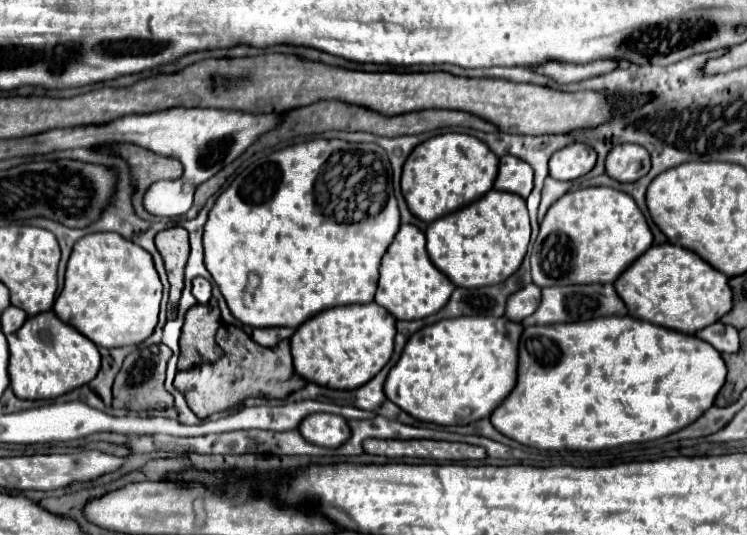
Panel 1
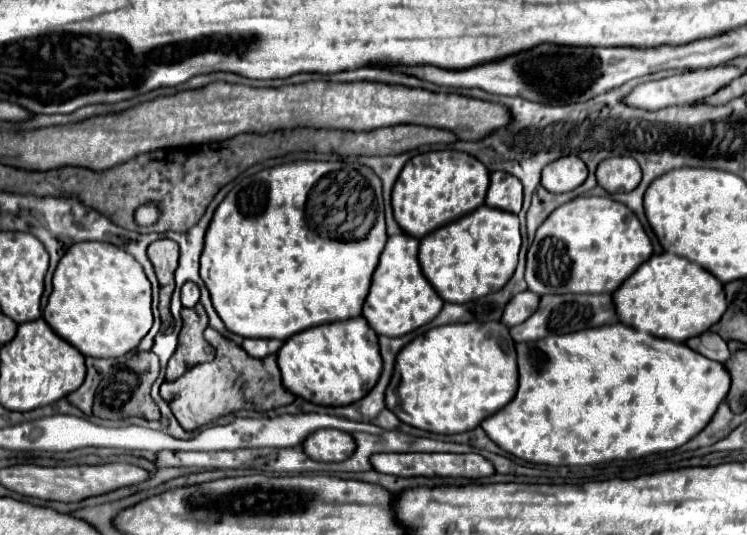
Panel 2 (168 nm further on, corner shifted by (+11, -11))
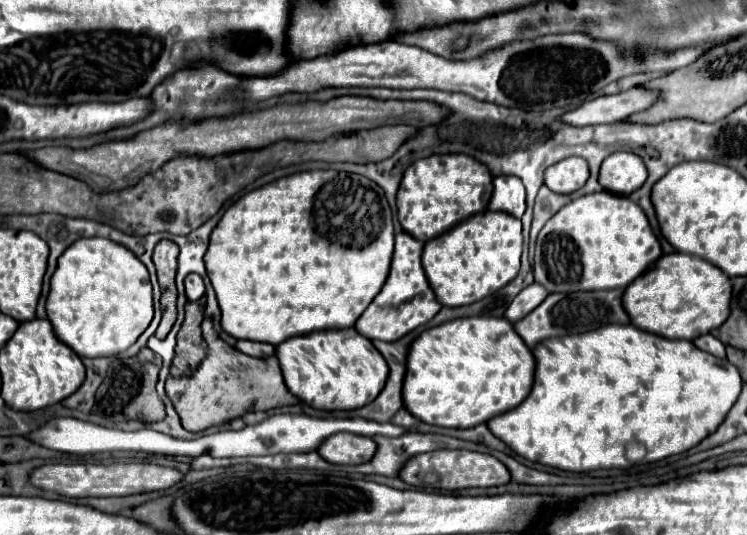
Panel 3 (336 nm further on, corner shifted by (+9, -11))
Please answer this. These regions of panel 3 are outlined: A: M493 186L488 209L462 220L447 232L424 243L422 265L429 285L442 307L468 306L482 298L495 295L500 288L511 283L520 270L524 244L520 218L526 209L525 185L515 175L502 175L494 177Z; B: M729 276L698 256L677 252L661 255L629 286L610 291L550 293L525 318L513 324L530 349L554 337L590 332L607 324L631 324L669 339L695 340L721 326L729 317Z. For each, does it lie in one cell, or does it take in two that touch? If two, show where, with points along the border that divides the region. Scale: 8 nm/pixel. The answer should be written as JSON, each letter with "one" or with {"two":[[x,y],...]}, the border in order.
{"A":{"two":[[487,209],[504,211],[519,218]]},"B":{"two":[[624,289],[621,303],[630,322]]}}

